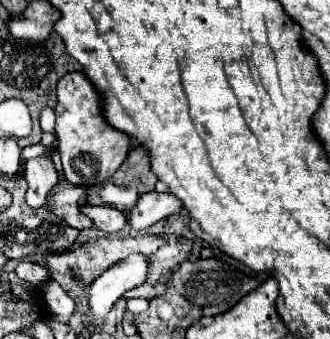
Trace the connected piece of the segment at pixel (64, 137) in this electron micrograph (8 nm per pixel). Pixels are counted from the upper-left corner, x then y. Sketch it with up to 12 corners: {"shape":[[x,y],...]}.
{"shape":[[82,72],[56,88],[56,138],[74,186],[110,178],[130,138]]}

